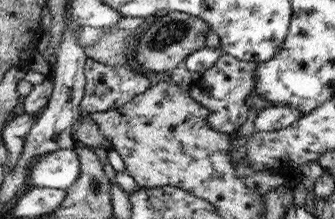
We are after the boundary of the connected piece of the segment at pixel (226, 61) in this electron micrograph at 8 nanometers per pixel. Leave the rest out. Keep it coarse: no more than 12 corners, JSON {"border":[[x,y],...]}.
{"border":[[222,53],[206,70],[169,72],[210,114],[236,133],[248,117],[256,63]]}

